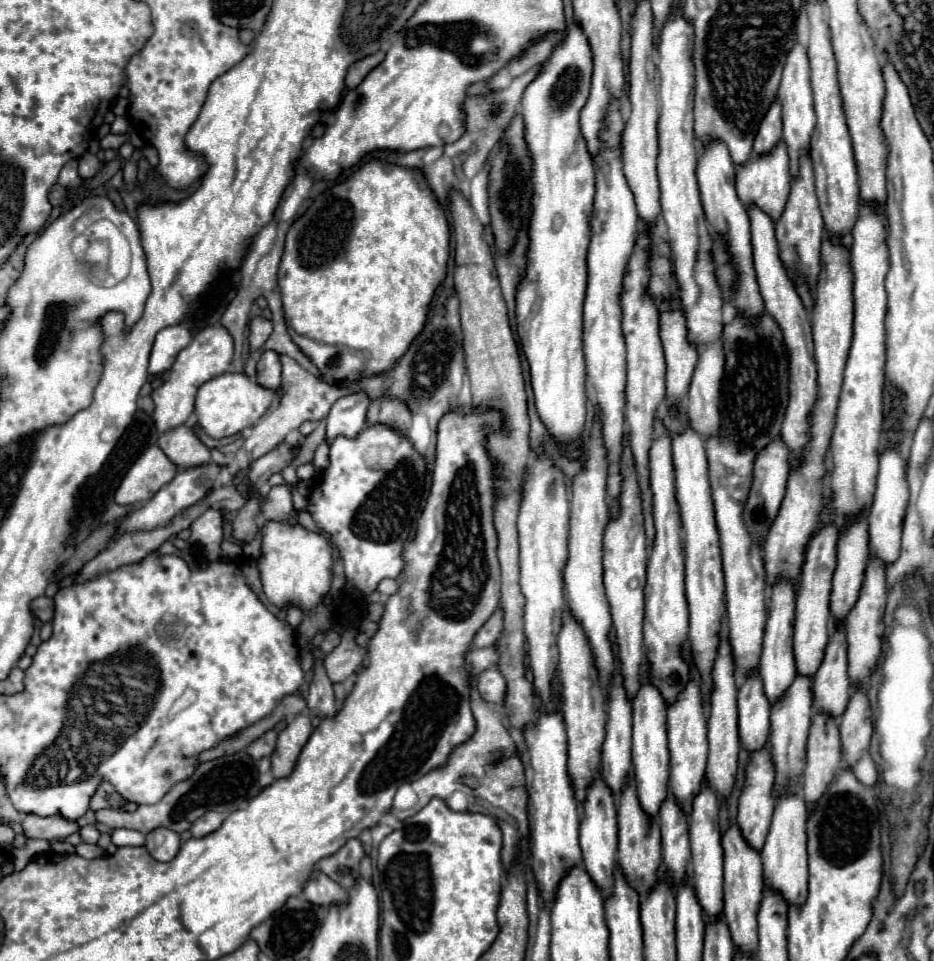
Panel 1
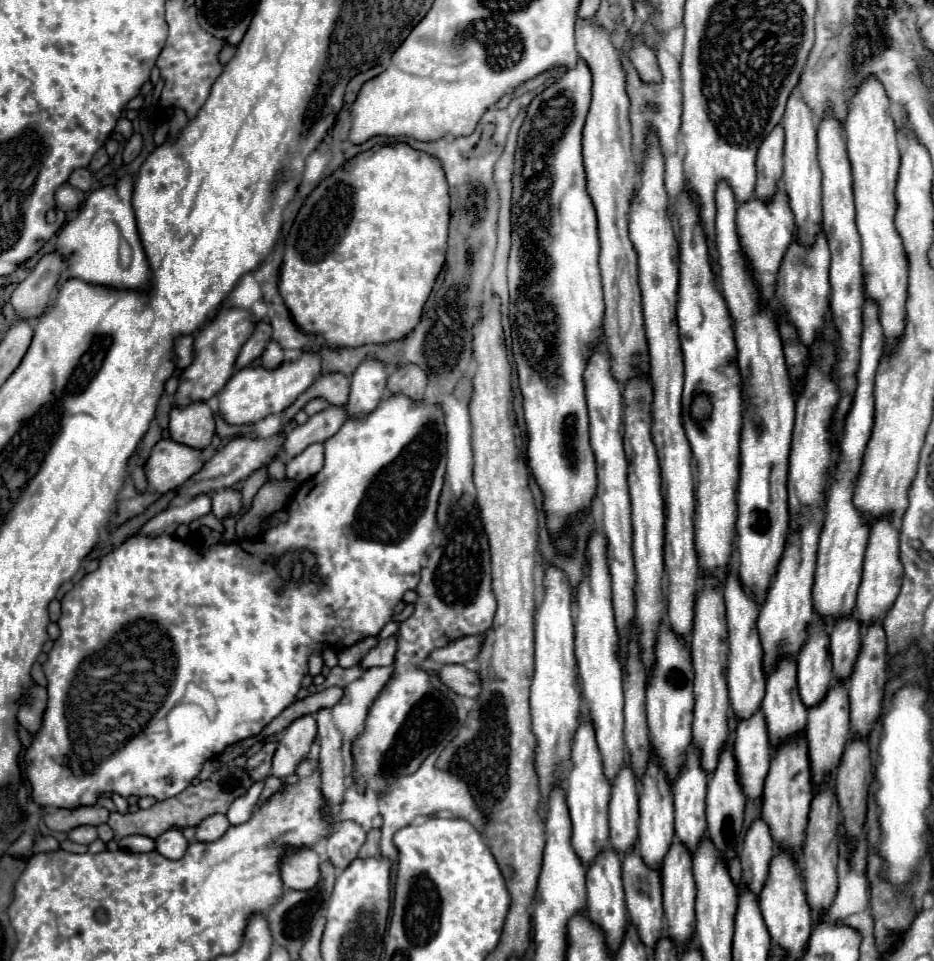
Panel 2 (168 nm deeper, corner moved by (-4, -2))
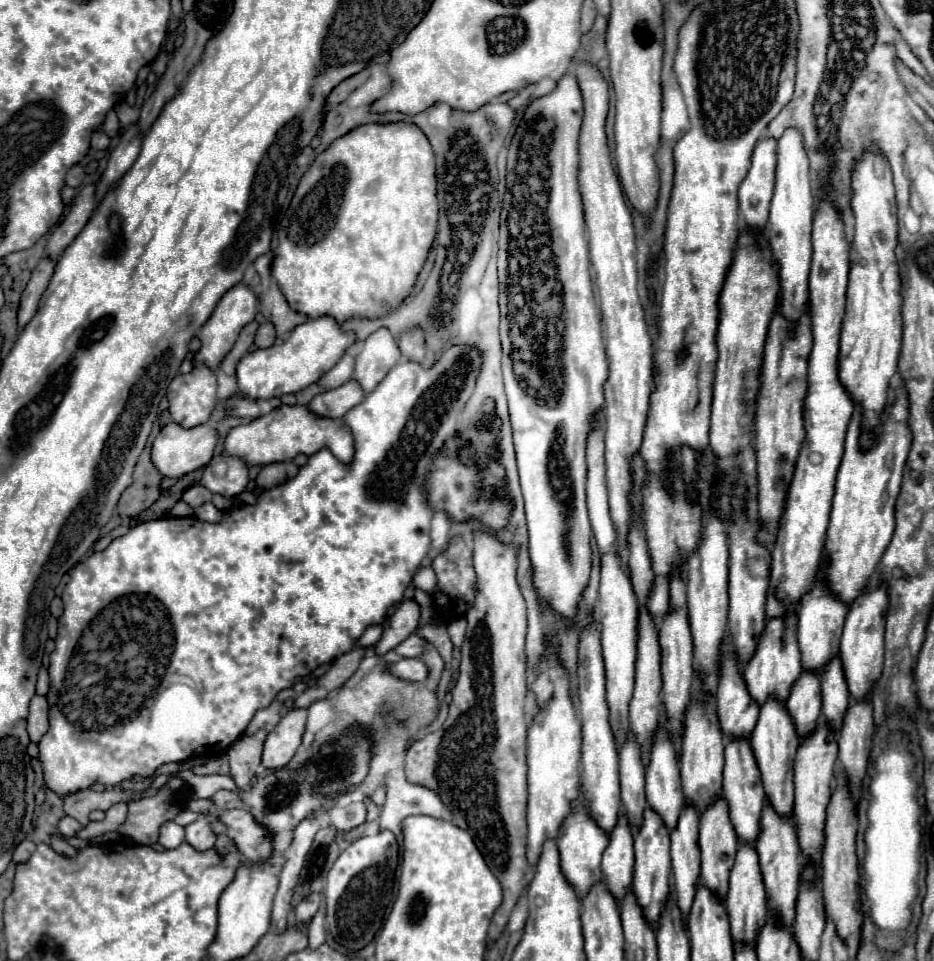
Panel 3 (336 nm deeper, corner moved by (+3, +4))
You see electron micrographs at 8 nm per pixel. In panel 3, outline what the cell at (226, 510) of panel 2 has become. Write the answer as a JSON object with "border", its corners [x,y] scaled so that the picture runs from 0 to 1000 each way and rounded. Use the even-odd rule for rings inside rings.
{"border":[[[228,475],[215,495],[215,506],[226,510],[226,514],[237,514],[241,518],[258,514],[264,502],[262,481],[249,475]]]}

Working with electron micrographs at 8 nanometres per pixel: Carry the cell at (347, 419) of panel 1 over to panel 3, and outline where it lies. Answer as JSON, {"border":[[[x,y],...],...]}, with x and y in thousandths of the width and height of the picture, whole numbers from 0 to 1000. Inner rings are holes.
{"border":[[[406,341],[389,356],[384,368],[380,370],[378,395],[389,402],[391,410],[397,410],[397,406],[401,406],[401,402],[427,375],[429,368],[423,352],[416,348],[416,343]]]}

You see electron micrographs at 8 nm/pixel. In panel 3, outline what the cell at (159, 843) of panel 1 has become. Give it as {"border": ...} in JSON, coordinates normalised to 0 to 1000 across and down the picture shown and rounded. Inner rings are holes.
{"border":[[[177,855],[172,860],[172,868],[170,868],[170,878],[179,884],[190,882],[194,876],[198,874],[198,862],[187,857],[187,855]]]}

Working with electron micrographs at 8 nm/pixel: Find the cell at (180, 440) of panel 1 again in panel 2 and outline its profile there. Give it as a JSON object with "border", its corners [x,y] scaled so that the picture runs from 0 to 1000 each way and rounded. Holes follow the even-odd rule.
{"border":[[[203,418],[199,422],[184,422],[182,454],[206,466],[221,466],[229,454],[229,429],[223,418]]]}

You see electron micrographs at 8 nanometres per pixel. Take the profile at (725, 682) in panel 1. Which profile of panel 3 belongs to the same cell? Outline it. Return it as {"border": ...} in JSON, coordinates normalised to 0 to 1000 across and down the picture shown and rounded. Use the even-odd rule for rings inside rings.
{"border":[[[774,828],[766,830],[757,843],[751,847],[748,853],[748,882],[751,882],[751,918],[766,926],[772,934],[778,930],[778,920],[781,920],[781,907],[785,903],[787,887],[789,887],[789,868],[781,851],[781,839]]]}

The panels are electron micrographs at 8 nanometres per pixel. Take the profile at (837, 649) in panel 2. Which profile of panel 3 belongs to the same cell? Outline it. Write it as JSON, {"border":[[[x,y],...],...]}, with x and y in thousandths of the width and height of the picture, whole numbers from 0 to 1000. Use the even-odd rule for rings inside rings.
{"border":[[[894,681],[881,695],[879,701],[879,714],[881,714],[881,745],[890,755],[894,755],[894,762],[898,760],[903,751],[903,743],[909,735],[909,714],[903,699],[900,683]]]}

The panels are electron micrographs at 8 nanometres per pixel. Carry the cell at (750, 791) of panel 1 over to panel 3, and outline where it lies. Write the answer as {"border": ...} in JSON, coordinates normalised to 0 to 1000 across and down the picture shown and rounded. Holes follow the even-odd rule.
{"border":[[[798,874],[791,876],[787,901],[785,901],[783,914],[781,914],[781,928],[778,928],[776,943],[781,949],[781,957],[783,957],[785,978],[808,982],[810,968],[813,968],[813,964],[817,964],[819,953],[821,953],[821,928],[817,922],[815,905],[813,905],[813,889],[804,876],[798,876]]]}

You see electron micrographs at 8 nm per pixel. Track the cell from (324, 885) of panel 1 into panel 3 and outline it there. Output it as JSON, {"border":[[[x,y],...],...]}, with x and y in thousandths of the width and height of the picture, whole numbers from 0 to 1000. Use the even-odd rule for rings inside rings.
{"border":[[[241,843],[226,860],[230,868],[243,868],[267,897],[282,899],[290,891],[290,866],[273,855],[264,843]]]}

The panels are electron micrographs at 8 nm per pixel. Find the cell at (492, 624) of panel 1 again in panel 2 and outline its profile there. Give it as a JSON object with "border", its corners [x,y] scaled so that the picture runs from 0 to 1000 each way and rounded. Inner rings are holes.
{"border":[[[497,662],[497,664],[482,668],[475,674],[465,676],[460,681],[460,687],[475,689],[475,691],[499,691],[499,689],[507,687],[514,670],[516,670],[516,662]]]}

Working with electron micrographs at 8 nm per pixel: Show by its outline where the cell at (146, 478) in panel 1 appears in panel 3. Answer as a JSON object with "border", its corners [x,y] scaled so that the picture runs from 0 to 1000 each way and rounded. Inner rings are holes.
{"border":[[[179,441],[168,452],[164,466],[162,466],[162,481],[177,497],[194,497],[211,487],[217,487],[228,477],[228,468],[232,462],[232,450],[224,441],[215,441],[209,445],[196,445],[192,441]]]}

